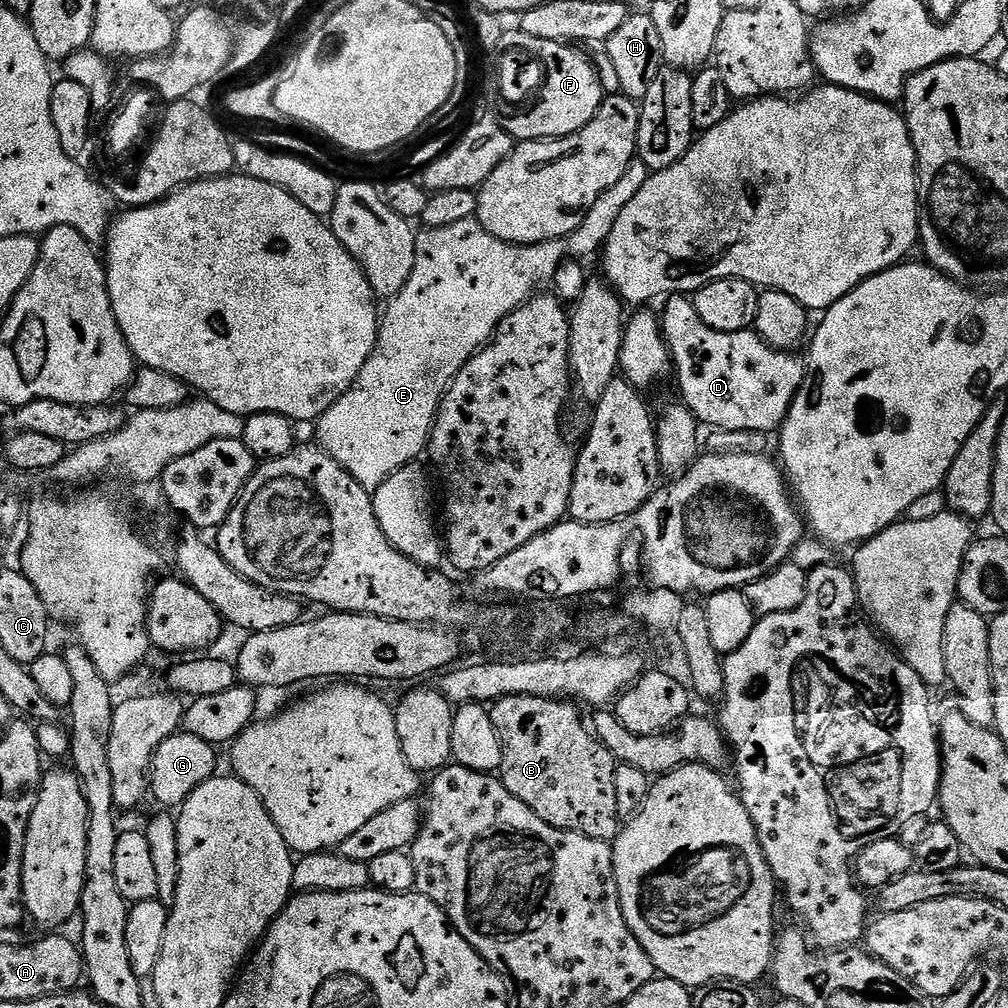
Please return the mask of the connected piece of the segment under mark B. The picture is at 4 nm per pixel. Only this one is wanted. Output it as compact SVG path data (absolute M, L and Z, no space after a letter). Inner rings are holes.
M507 696L491 705L492 721L498 730L498 742L502 742L502 762L498 778L518 798L526 802L542 822L563 832L577 832L595 840L617 839L622 827L618 814L618 797L614 794L614 774L618 763L615 756L602 746L591 727L584 725L581 709L573 701L551 700L537 696Z

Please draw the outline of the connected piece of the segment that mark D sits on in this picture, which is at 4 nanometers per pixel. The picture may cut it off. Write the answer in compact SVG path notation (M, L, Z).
M677 294L667 301L662 314L662 331L668 351L672 354L674 380L680 383L683 403L687 404L692 415L701 425L721 428L724 432L772 432L775 433L784 423L786 414L804 381L805 361L796 354L772 354L760 356L760 352L739 335L731 332L715 332L698 318L691 299Z

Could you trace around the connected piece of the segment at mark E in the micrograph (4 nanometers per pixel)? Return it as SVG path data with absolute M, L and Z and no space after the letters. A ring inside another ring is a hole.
M593 210L584 213L584 220L578 226L578 230L571 236L564 237L563 240L547 240L544 244L530 244L527 246L515 246L502 243L498 239L494 239L477 220L463 220L456 223L454 227L442 228L439 230L427 231L421 235L416 241L416 261L414 262L414 270L410 274L410 278L406 282L406 286L393 297L388 309L383 309L382 319L380 322L380 332L376 336L376 345L370 354L370 358L366 362L366 366L362 366L362 370L358 374L358 378L352 384L352 388L345 396L340 396L338 402L334 406L330 406L330 410L326 410L326 414L321 416L315 425L316 436L319 447L327 452L332 459L336 460L345 470L356 479L357 483L363 488L375 490L382 486L390 477L406 467L407 464L419 461L425 455L428 440L432 436L432 424L436 421L436 412L440 409L440 404L444 401L445 394L448 393L448 387L452 385L456 375L464 369L466 362L472 359L481 348L485 347L496 334L496 329L500 323L514 310L521 308L523 304L527 304L532 299L534 293L543 284L551 285L556 278L556 272L561 264L565 263L569 258L584 258L580 256L592 256L603 249L605 242L610 238L610 230L614 230L614 222L618 222L618 211L610 210L610 212L600 212L601 210Z

